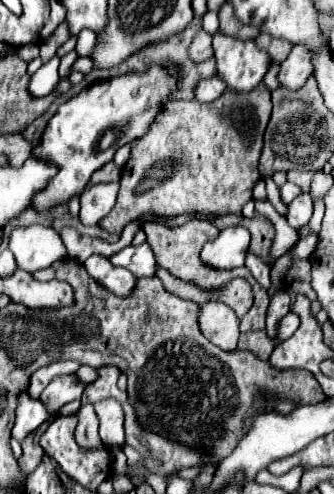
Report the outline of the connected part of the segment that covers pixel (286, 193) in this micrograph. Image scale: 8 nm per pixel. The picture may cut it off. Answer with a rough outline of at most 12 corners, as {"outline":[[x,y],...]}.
{"outline":[[285,182],[279,186],[281,200],[287,204],[301,192],[299,186]]}

